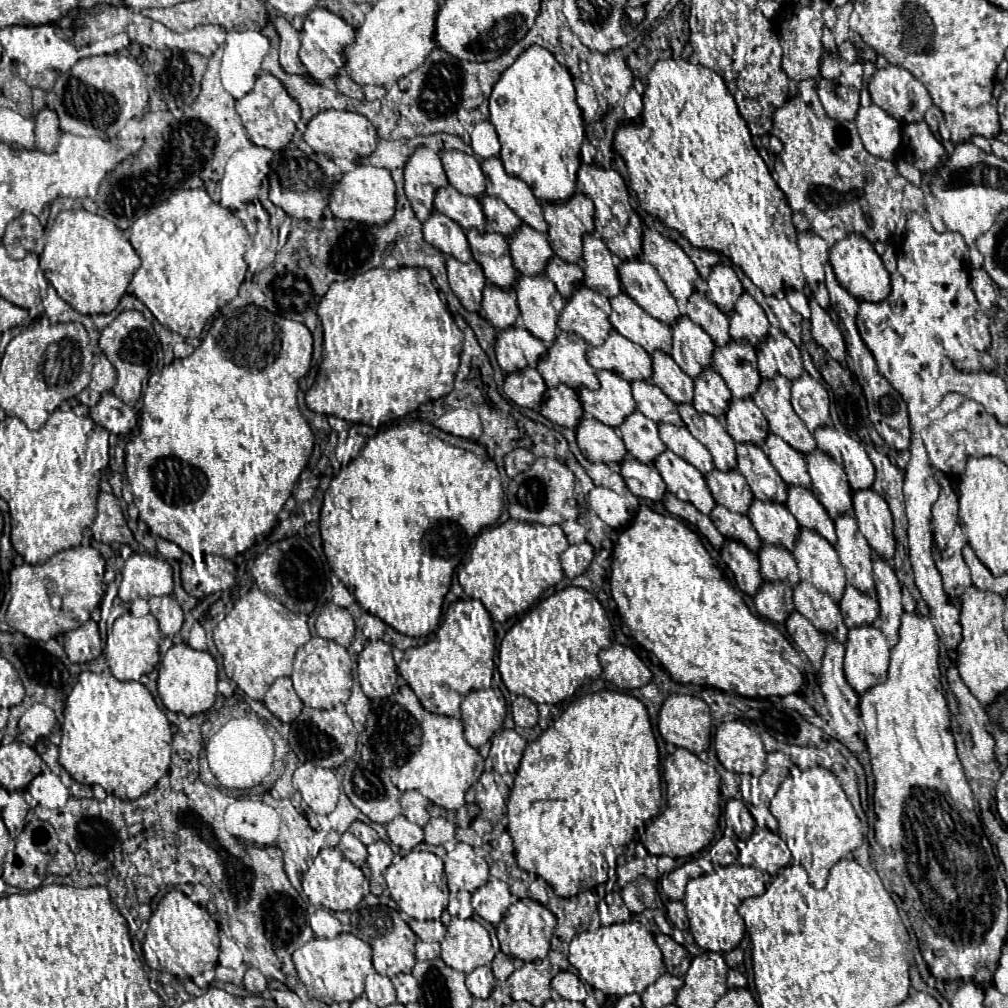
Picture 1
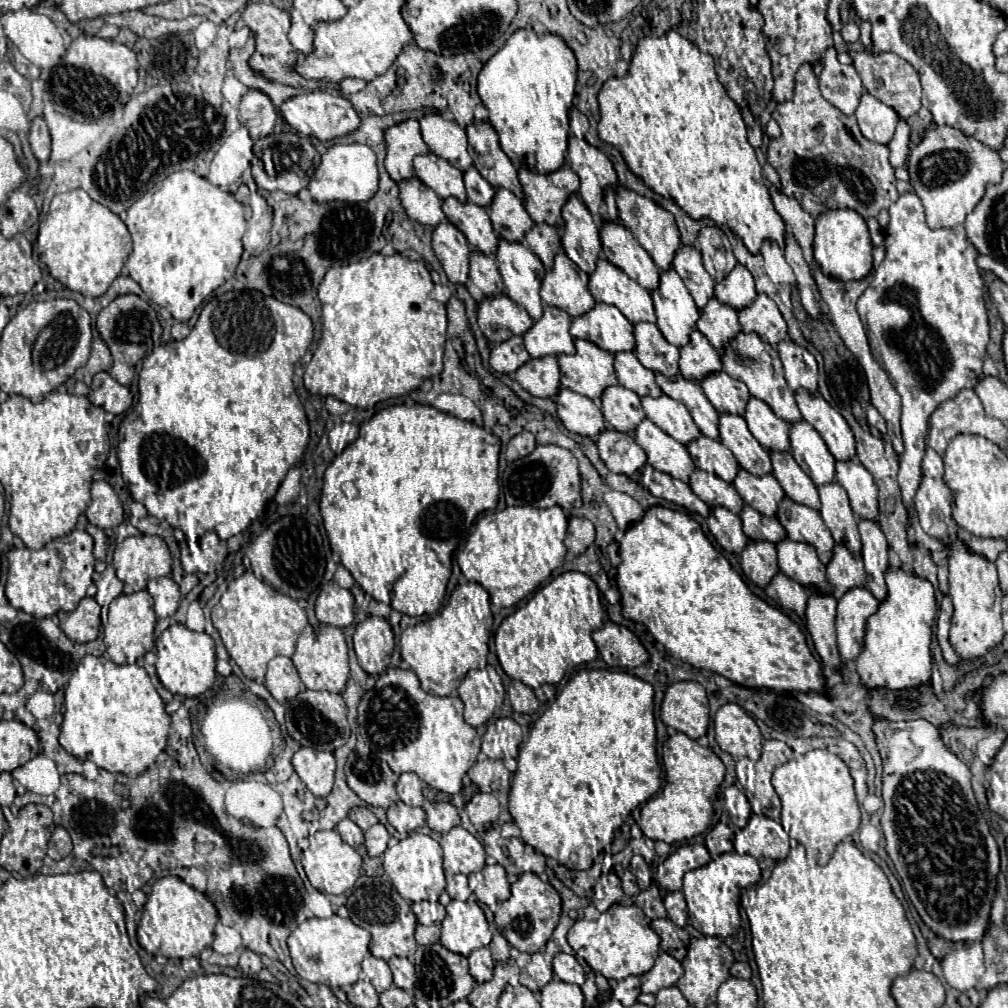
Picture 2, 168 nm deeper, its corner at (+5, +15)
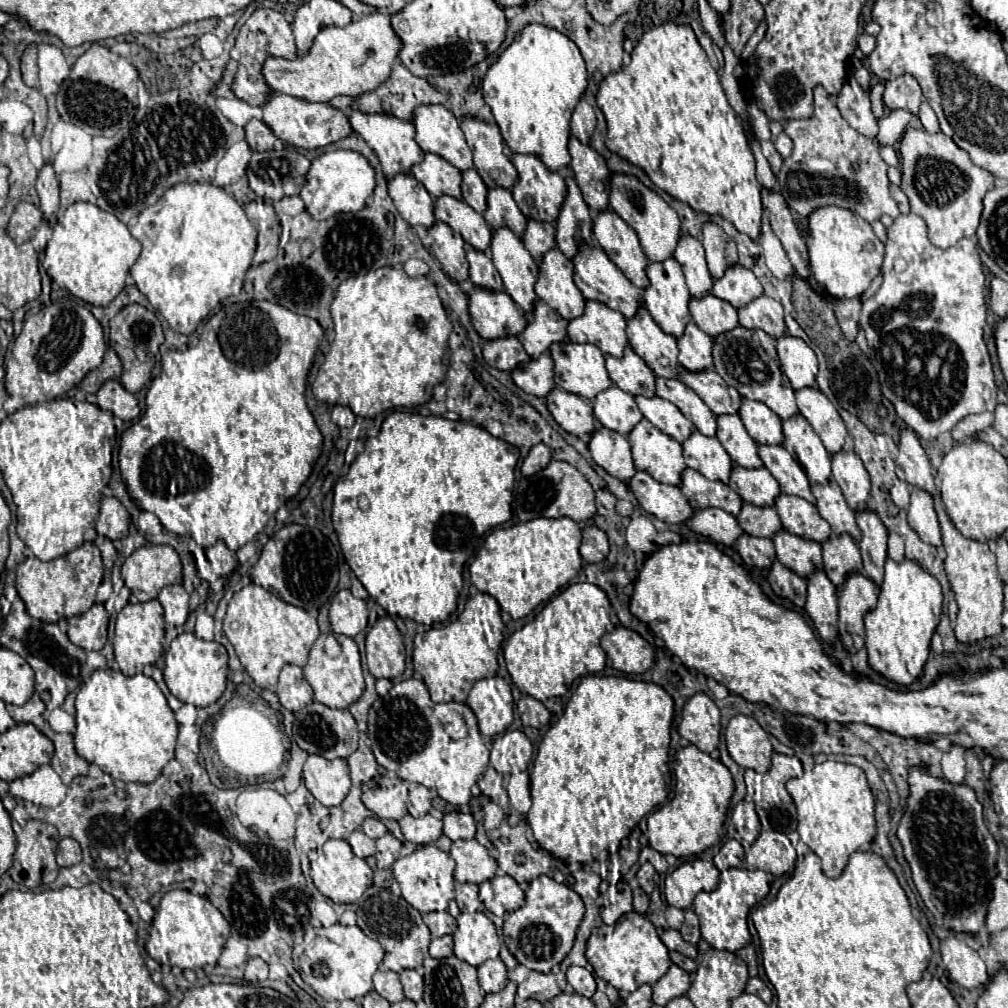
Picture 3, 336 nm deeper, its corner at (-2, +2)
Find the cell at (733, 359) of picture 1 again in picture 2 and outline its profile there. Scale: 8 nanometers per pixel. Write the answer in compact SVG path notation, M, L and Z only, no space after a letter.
M712 296L708 300L708 304L700 310L700 318L696 320L696 328L710 340L710 344L718 352L722 352L724 344L740 332L738 312L732 306L722 304Z

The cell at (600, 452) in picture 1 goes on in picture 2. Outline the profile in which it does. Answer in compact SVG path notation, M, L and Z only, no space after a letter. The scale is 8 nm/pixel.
M560 388L554 396L554 404L558 418L570 432L594 438L604 430L604 416L594 400L568 388Z

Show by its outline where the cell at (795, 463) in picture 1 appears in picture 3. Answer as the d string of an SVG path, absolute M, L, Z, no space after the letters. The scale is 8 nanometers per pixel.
M743 399L739 417L757 445L783 445L785 435L781 419L767 405Z

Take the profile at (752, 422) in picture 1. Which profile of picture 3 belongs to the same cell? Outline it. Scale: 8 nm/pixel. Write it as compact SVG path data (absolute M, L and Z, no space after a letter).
M679 367L679 375L683 381L707 403L707 407L715 415L737 415L741 407L741 395L735 387L727 385L719 373L713 369L691 373L683 367Z

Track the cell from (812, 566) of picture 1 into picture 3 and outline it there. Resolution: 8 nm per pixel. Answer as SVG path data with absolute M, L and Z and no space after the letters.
M779 495L775 501L775 511L781 517L783 529L791 535L825 543L831 537L831 527L817 513L817 509L801 497Z

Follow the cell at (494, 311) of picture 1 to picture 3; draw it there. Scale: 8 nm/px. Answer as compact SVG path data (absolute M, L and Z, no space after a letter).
M467 249L467 261L469 261L469 277L460 283L459 286L467 295L471 293L474 286L487 289L487 291L503 291L503 281L491 261L491 257L487 253L475 251L475 249Z

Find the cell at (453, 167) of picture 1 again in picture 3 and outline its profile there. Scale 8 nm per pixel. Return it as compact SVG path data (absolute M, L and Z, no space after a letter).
M421 105L413 113L413 123L417 129L415 141L425 153L443 157L459 171L473 167L473 153L467 147L459 121L449 109L443 105Z

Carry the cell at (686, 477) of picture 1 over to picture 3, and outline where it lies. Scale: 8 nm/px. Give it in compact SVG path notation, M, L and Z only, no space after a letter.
M643 419L631 433L629 443L633 451L635 467L649 473L659 483L681 485L681 473L685 471L681 445Z

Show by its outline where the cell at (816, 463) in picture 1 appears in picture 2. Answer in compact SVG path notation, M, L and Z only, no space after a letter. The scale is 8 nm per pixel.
M806 420L790 424L790 454L816 486L834 480L836 460L822 436Z

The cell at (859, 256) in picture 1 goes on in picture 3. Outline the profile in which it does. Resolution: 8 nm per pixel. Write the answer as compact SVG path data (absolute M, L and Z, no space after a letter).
M829 205L811 213L809 229L811 235L807 237L807 245L815 281L821 287L825 287L825 291L835 299L843 297L851 299L863 295L869 289L873 277L881 271L883 247L885 247L875 237L871 225L857 213L851 213L849 209Z

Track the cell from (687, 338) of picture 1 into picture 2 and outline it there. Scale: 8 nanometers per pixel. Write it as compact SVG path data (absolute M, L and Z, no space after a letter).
M674 268L660 274L660 284L650 292L656 312L656 326L674 346L684 346L700 316L688 288Z

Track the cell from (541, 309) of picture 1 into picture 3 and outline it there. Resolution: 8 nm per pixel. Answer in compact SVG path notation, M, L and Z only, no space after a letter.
M507 227L493 231L491 255L503 279L505 291L525 313L533 313L537 301L535 283L539 277L539 265L523 247L521 239L515 237Z

